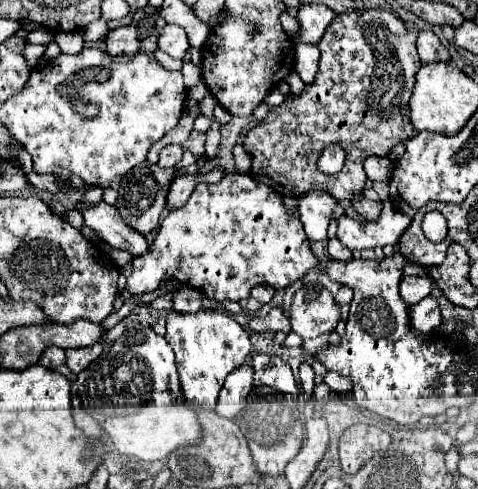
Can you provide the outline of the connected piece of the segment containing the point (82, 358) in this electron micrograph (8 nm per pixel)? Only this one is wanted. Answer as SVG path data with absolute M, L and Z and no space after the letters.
M91 345L87 349L67 349L67 367L77 375L81 373L93 359L101 355L101 345Z

